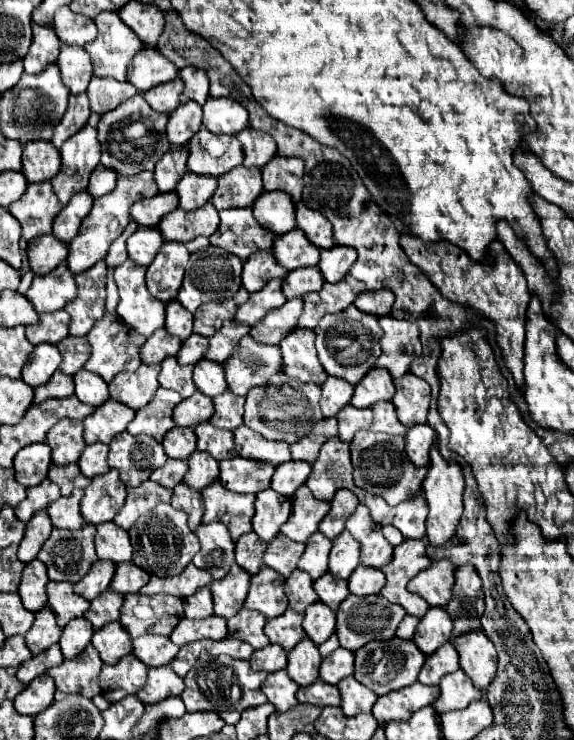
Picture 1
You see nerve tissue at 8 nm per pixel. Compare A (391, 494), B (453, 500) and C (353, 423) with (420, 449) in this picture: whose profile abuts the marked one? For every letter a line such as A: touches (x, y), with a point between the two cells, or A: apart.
A: touches (408, 456)
B: touches (429, 454)
C: apart

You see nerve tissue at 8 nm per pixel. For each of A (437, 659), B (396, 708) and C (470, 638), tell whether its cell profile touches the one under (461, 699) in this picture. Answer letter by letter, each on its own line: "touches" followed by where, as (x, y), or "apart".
A: touches (447, 674)
B: touches (438, 696)
C: touches (471, 680)

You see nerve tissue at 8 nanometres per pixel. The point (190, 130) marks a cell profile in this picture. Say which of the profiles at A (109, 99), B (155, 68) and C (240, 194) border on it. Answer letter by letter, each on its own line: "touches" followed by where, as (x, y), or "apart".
A: apart
B: apart
C: apart

